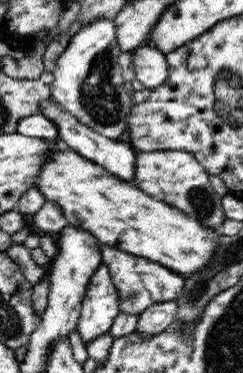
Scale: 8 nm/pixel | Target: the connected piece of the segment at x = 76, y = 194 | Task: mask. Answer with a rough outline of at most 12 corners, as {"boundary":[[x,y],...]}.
{"boundary":[[73,149],[35,187],[68,226],[183,277],[220,231]]}

